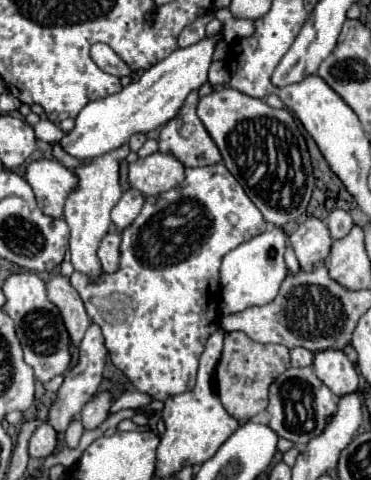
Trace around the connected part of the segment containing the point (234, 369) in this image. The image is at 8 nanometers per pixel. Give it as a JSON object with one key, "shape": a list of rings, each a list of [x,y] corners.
{"shape":[[[227,332],[221,360],[217,364],[217,388],[225,410],[239,422],[247,422],[267,408],[269,386],[291,366],[289,348],[281,344],[259,344],[243,332]]]}

